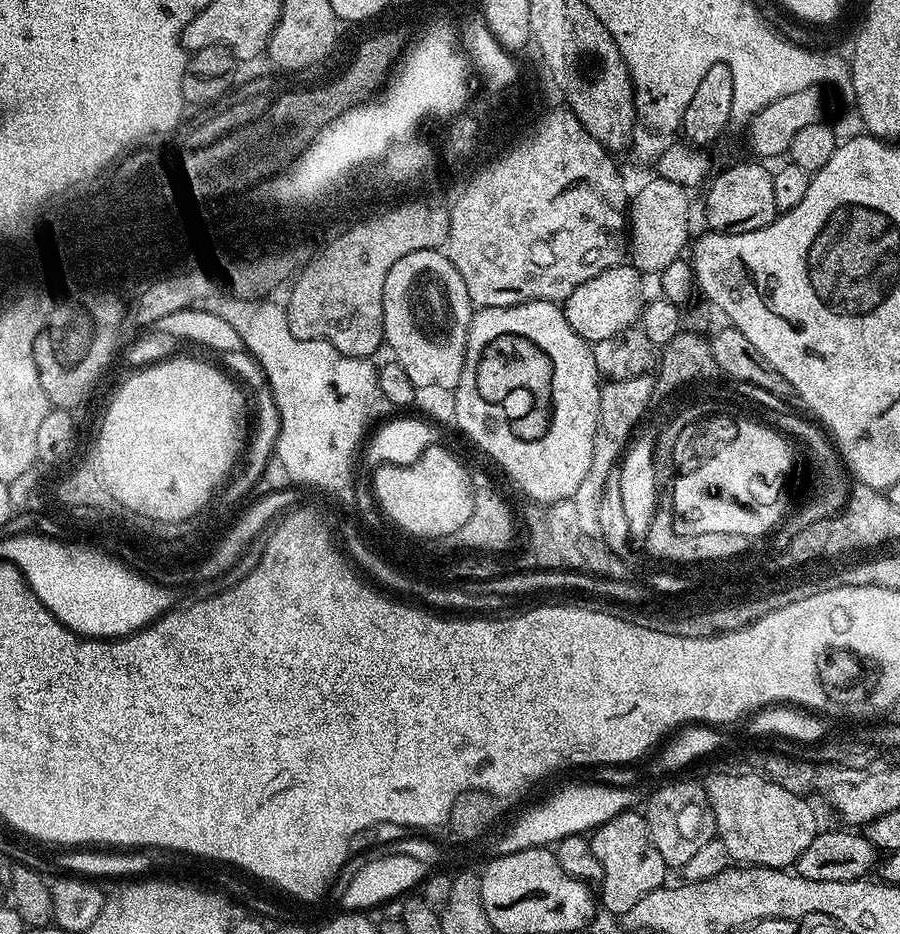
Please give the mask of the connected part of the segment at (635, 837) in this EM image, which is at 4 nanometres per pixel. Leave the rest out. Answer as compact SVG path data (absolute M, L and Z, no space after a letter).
M643 811L622 812L610 818L605 824L594 829L590 839L594 858L598 858L599 864L602 865L598 900L610 915L623 918L627 912L634 910L637 902L646 898L646 894L665 887L664 875L669 875L670 869L664 863L662 854L658 854L658 846L654 846L650 838L648 818Z

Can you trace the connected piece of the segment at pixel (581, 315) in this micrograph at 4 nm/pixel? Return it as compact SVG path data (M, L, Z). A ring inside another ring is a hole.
M632 266L607 268L597 277L590 278L563 301L562 307L568 324L581 338L589 342L610 338L633 327L641 319L641 311L646 304L640 281L641 274Z

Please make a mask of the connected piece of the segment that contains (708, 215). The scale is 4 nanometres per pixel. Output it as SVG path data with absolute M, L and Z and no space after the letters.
M736 164L733 168L728 168L712 185L707 185L708 193L704 196L704 220L707 227L714 232L725 234L742 234L743 232L753 232L759 228L765 228L772 223L778 215L774 202L774 182L773 173L764 169L760 164Z

